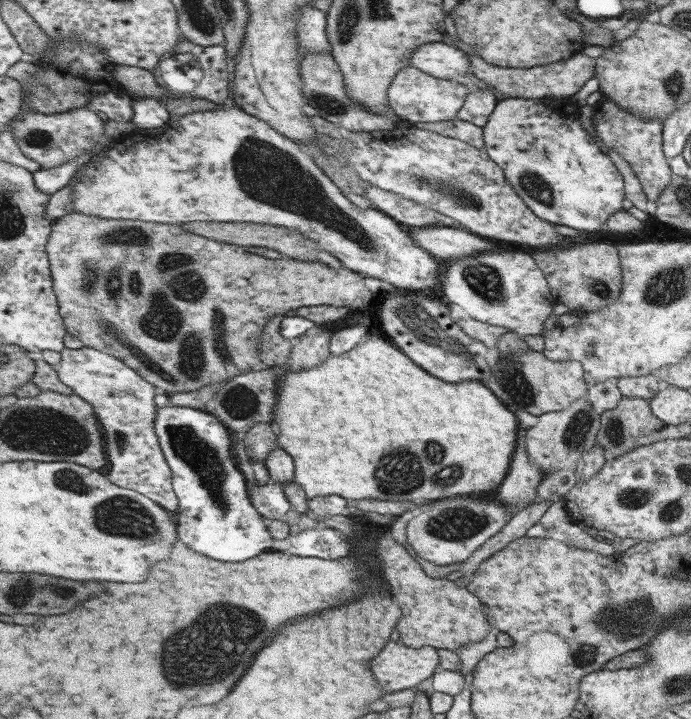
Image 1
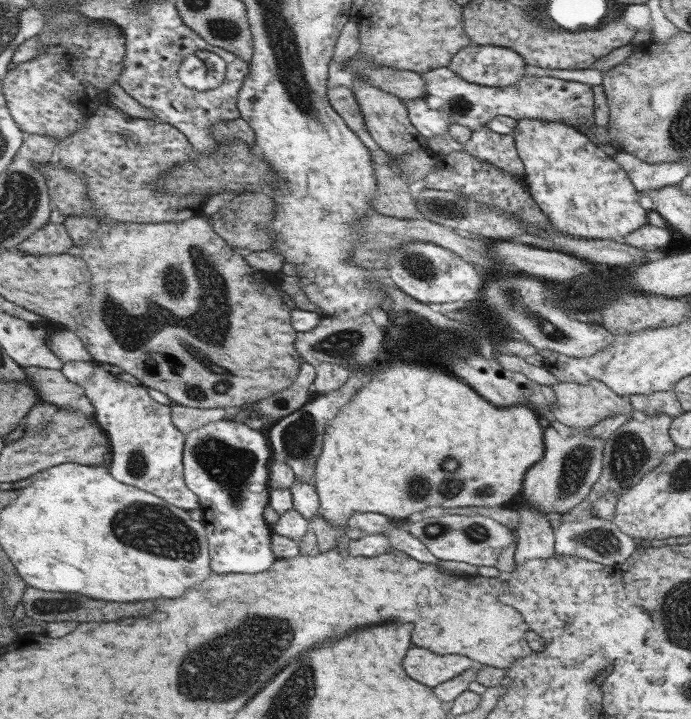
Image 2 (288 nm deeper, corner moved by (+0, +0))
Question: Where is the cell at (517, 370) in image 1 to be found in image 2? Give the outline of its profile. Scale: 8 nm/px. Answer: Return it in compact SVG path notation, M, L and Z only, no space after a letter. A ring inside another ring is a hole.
M589 380L589 382L557 382L553 386L549 386L555 394L555 404L545 408L537 408L537 412L545 418L557 420L565 426L575 426L575 428L593 428L597 422L601 422L607 416L613 414L629 414L633 410L633 406L627 402L627 398L621 398L619 394L615 394L609 386L605 386L599 380Z

